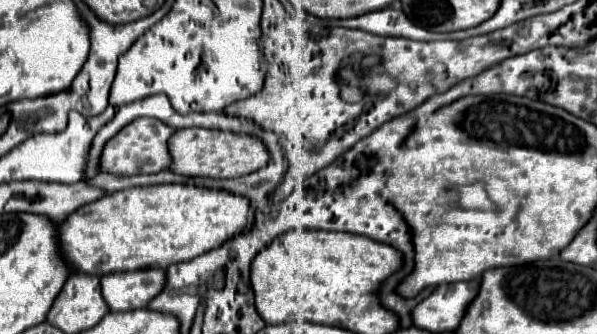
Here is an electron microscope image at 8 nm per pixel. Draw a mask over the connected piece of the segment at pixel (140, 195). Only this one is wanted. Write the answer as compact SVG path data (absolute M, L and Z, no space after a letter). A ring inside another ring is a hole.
M189 184L127 188L73 212L61 224L61 250L77 272L87 274L169 268L169 264L187 262L219 248L223 242L251 230L253 222L253 202L227 190Z

